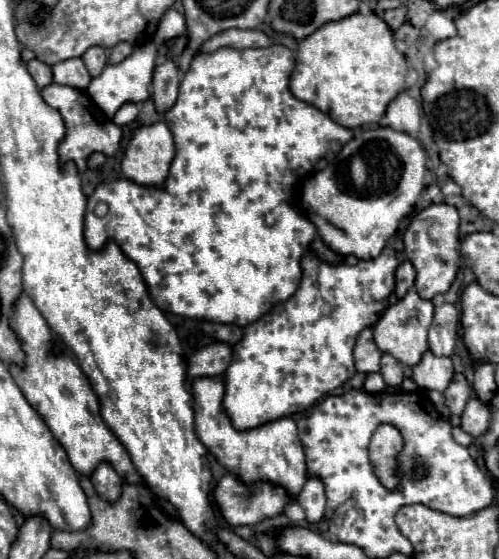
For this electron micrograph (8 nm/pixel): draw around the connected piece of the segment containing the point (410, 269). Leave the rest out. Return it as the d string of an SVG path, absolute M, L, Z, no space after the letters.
M403 261L401 267L397 269L397 287L395 287L395 295L401 299L407 289L411 289L415 283L415 267L409 261Z

